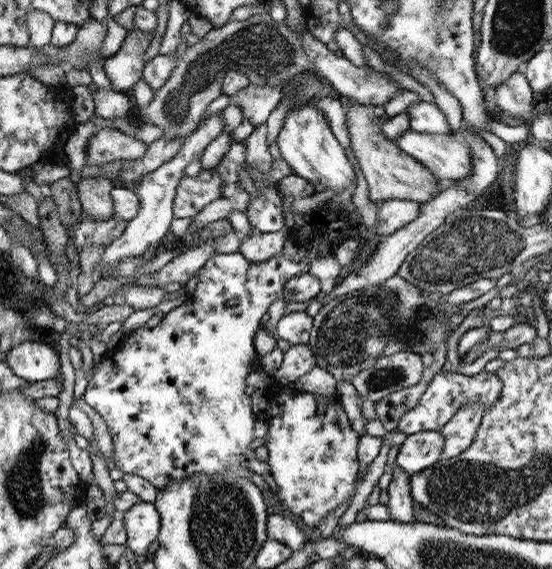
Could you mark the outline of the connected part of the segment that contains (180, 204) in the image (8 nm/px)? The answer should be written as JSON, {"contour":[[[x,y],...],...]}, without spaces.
{"contour":[[[216,168],[201,169],[196,178],[180,176],[174,192],[173,218],[193,218],[206,204],[221,196],[220,176]]]}

